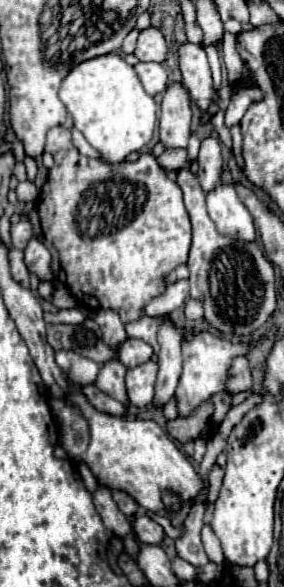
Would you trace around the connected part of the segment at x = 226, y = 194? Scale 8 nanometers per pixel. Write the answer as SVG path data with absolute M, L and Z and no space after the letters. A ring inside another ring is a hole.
M222 172L220 184L206 194L208 214L214 220L218 232L232 236L240 242L254 242L256 230L248 208L238 200L234 190L234 178L230 172Z

